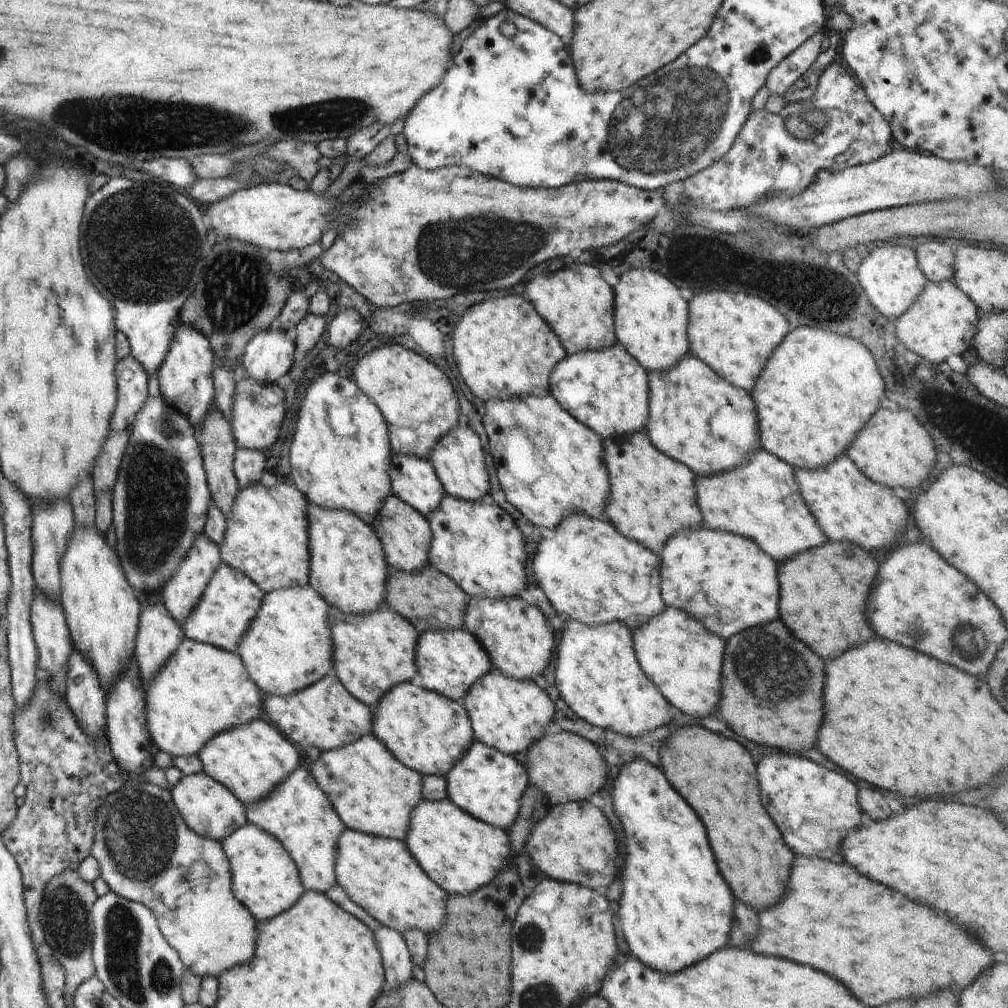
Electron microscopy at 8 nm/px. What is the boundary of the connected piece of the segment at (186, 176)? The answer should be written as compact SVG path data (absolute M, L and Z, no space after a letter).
M158 156L158 158L142 162L142 164L144 164L144 168L140 168L142 172L148 172L151 177L154 177L158 181L174 184L182 192L188 190L190 184L194 184L194 180L198 180L198 176L194 174L190 162L186 159Z

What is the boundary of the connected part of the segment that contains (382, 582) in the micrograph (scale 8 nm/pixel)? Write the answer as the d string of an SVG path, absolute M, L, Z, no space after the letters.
M308 501L310 587L330 606L346 614L370 614L386 602L388 565L382 544L368 522L348 510L322 508Z

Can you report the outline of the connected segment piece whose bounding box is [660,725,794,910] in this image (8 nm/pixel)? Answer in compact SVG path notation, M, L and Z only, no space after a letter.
M692 725L678 728L668 740L664 740L660 750L660 766L668 783L694 808L694 812L704 822L720 874L726 878L734 896L746 906L752 906L754 910L764 910L779 902L784 896L794 854L784 844L782 834L778 832L776 824L766 814L760 802L760 786L756 780L756 766L752 762L752 756L736 740Z

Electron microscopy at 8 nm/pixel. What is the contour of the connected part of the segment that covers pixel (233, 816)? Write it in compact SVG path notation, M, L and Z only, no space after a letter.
M204 772L196 774L184 774L184 777L172 786L171 798L180 816L188 828L196 832L198 836L206 836L211 840L224 840L234 830L248 824L244 816L244 805L240 803L222 784L208 777Z

